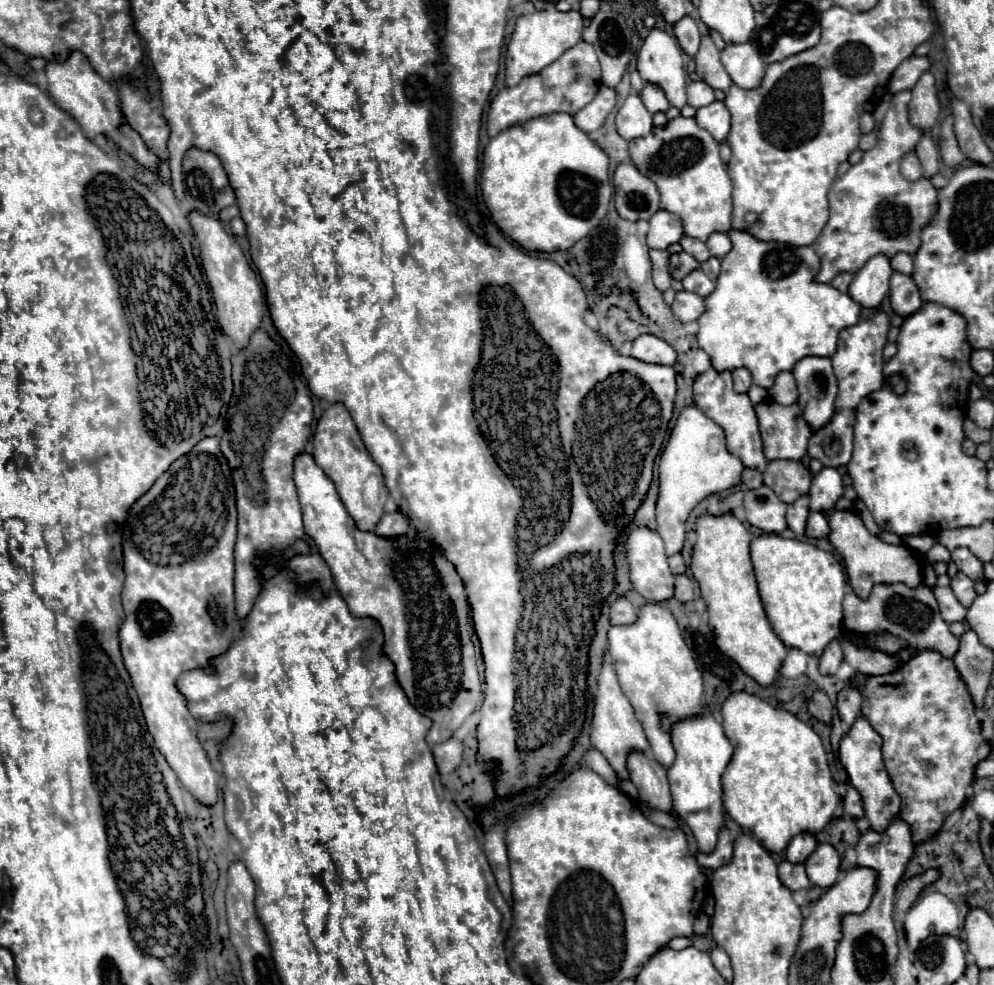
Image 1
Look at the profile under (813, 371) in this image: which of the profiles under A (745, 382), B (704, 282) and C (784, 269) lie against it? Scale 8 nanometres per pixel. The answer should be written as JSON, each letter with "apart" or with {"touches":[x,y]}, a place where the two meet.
{"A":"apart","B":"apart","C":{"touches":[809,355]}}

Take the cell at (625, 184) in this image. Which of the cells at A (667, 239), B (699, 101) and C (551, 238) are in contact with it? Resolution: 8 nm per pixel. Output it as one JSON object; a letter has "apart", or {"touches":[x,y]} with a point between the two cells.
{"A":{"touches":[654,214]},"B":"apart","C":{"touches":[613,191]}}

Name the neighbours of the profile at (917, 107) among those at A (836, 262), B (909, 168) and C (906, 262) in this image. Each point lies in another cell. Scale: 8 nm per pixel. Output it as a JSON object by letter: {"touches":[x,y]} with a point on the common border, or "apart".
{"A":{"touches":[908,114]},"B":"apart","C":"apart"}

